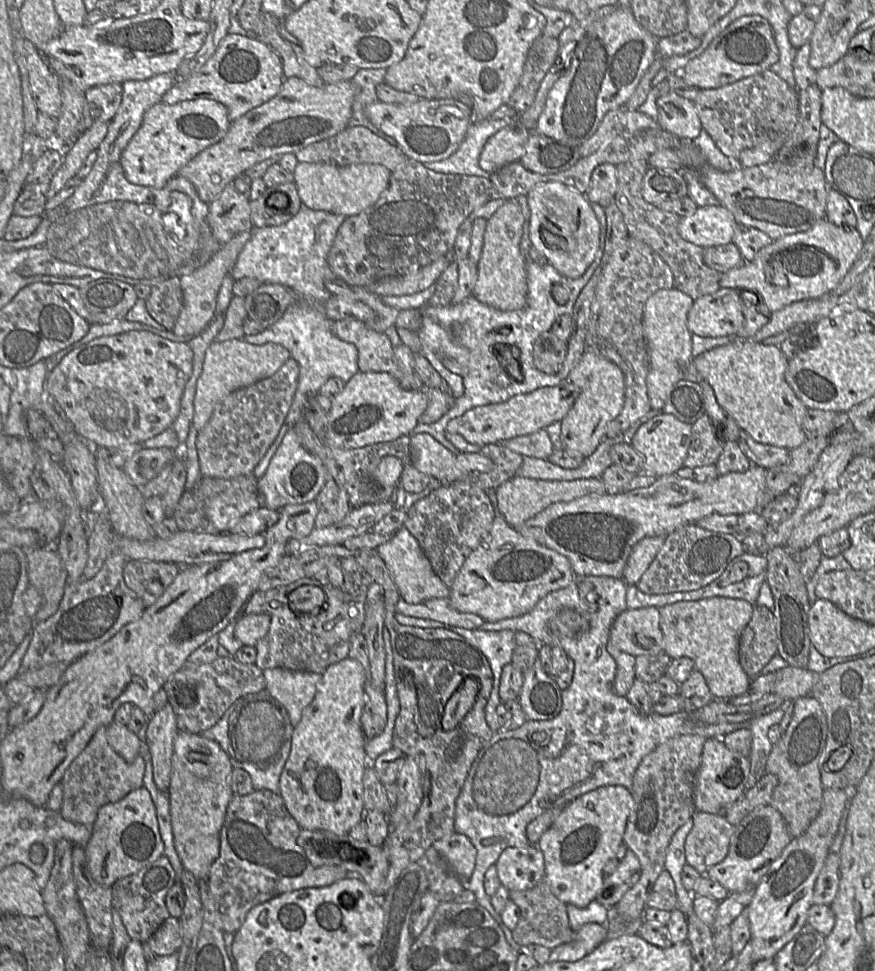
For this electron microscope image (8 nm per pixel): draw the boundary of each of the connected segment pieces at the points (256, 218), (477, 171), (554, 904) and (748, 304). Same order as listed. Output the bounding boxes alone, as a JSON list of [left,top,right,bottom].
[[250,182,302,228],[424,119,515,177],[509,878,575,950],[734,291,772,339]]

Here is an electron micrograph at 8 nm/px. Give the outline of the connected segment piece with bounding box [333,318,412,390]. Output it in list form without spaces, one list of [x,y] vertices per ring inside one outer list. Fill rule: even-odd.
[[[353,318],[333,322],[333,332],[356,346],[359,371],[387,372],[402,388],[412,389],[410,380],[397,363],[394,347],[386,333],[377,332],[367,323]]]

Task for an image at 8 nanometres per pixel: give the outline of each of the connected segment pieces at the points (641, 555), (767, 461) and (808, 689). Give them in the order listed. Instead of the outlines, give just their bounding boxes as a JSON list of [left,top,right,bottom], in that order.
[[623,537,666,585],[738,430,790,469],[773,666,820,700]]

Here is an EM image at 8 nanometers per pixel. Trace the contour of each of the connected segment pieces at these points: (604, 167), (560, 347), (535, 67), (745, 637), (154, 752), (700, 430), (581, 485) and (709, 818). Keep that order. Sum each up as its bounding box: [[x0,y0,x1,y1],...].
[[586,163,617,208],[532,330,567,374],[507,34,558,115],[739,605,777,678],[145,703,180,792],[683,414,724,468],[495,476,606,528],[684,811,736,875]]

